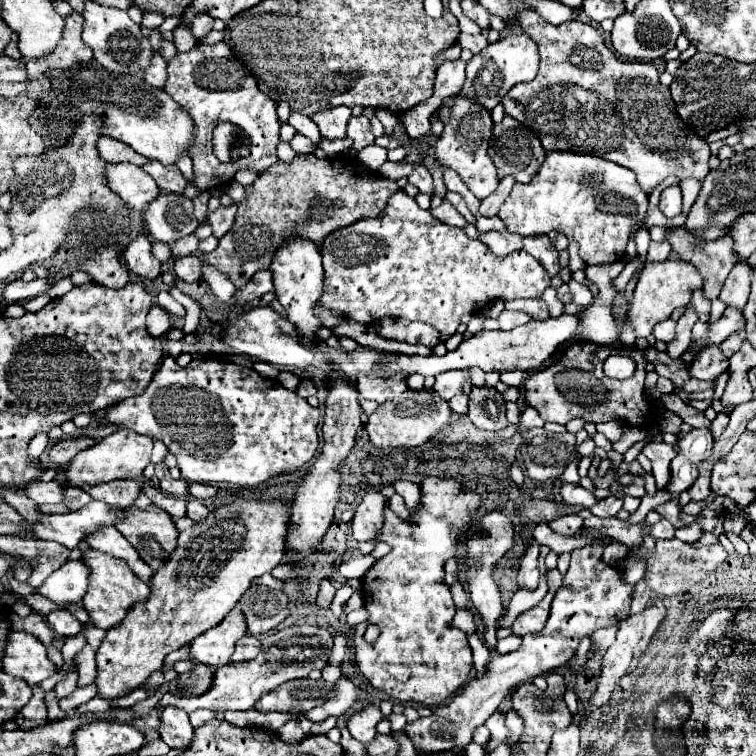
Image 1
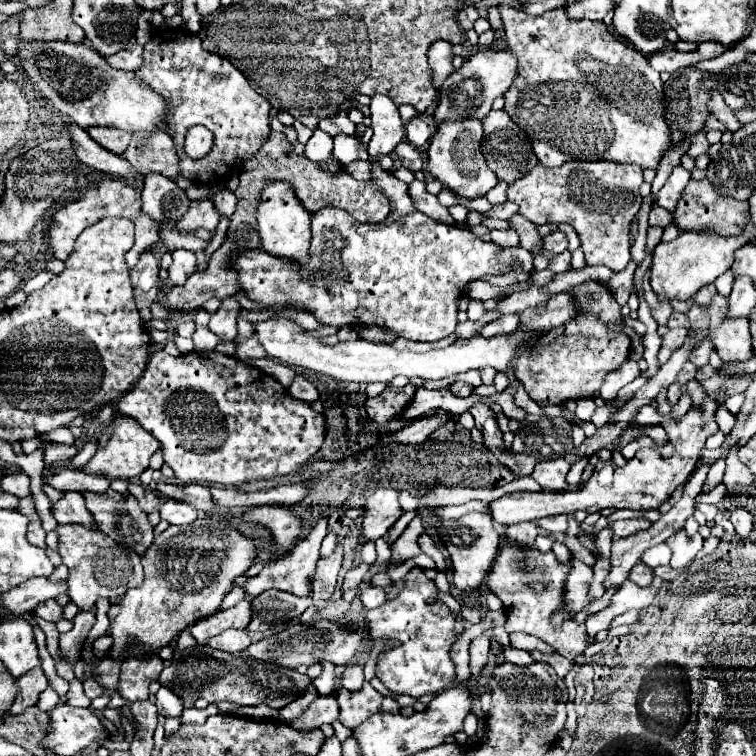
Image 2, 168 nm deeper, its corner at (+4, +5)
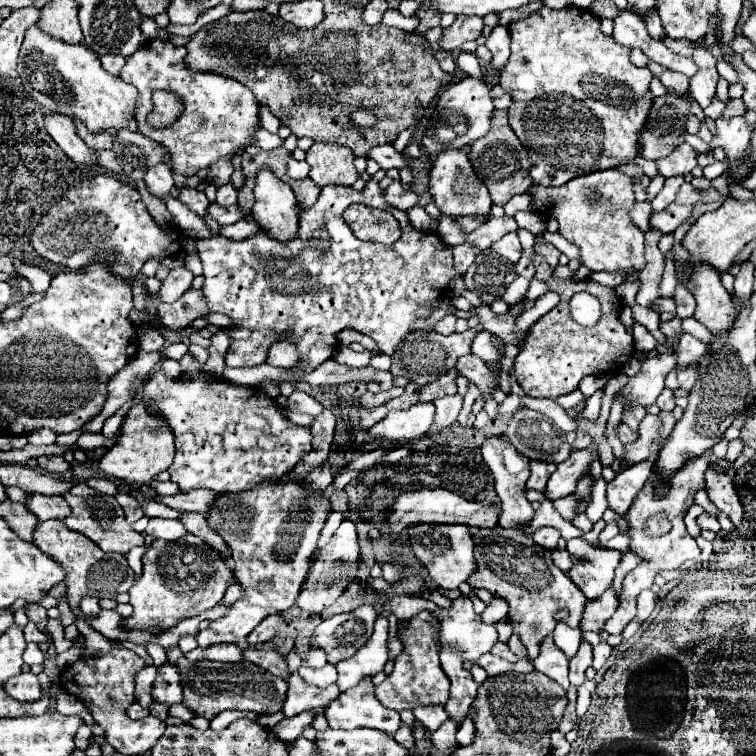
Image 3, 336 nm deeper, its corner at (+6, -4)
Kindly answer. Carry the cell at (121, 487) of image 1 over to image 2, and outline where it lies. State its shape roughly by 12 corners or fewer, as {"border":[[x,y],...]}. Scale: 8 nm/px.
{"border":[[71,468],[45,476],[63,492],[105,494],[109,478]]}

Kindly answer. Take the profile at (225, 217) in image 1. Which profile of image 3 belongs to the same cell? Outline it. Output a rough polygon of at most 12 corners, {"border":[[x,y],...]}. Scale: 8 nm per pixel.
{"border":[[233,183],[217,187],[217,205],[229,207],[237,203]]}

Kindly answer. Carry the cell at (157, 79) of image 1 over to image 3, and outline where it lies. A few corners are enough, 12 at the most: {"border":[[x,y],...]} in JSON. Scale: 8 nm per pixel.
{"border":[[103,55],[103,69],[111,75],[119,75],[125,65],[123,55]]}

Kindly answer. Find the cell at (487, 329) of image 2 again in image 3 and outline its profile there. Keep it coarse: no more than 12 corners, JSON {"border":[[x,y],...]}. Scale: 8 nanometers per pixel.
{"border":[[487,331],[477,333],[471,353],[485,363],[499,361]]}

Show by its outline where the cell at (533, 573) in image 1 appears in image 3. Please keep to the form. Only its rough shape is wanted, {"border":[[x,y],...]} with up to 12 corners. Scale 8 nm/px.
{"border":[[487,437],[483,461],[501,499],[499,525],[521,529],[533,517],[525,499],[529,459]]}

